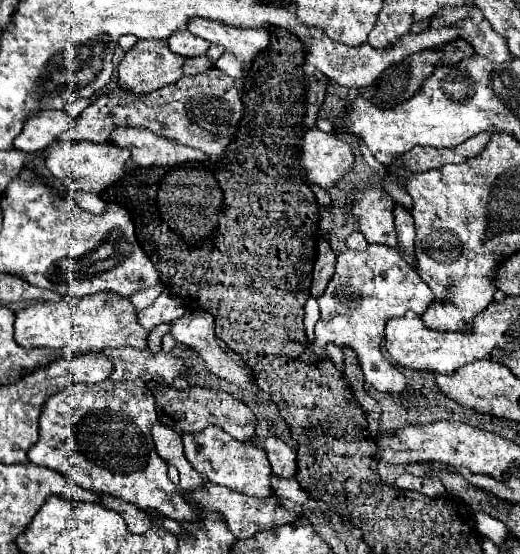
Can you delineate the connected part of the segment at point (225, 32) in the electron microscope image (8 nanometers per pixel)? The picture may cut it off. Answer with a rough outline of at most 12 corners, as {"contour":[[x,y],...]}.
{"contour":[[190,18],[188,32],[248,62],[270,42],[266,28]]}

